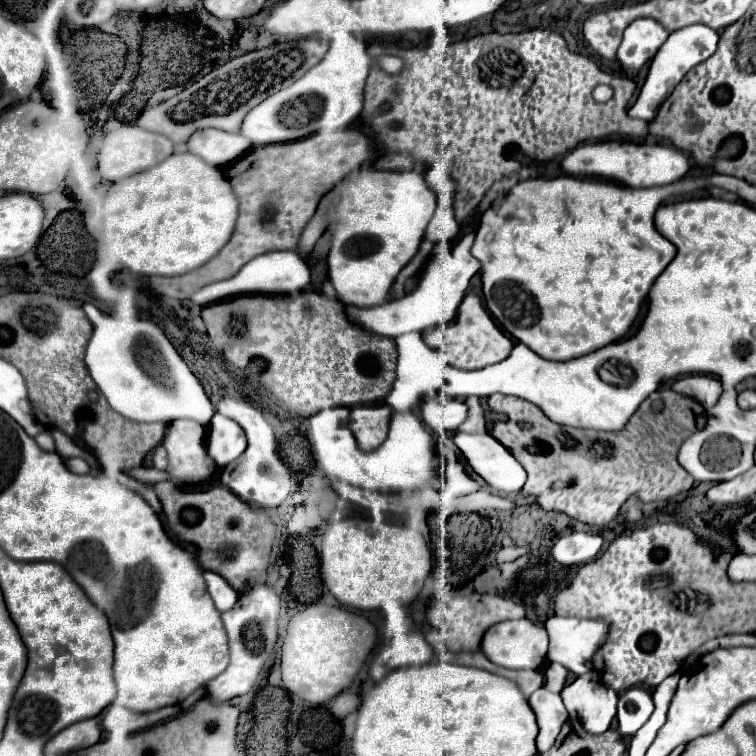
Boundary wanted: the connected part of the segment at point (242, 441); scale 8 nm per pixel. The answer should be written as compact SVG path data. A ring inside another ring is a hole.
M220 413L210 421L208 433L208 455L218 463L218 467L228 465L246 449L246 435L240 425Z

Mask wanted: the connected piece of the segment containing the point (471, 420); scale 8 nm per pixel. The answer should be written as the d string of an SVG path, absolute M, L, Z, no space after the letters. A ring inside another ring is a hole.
M466 401L468 407L472 409L472 413L468 415L468 421L464 425L460 425L460 431L464 433L486 433L486 421L484 421L484 413L478 401Z

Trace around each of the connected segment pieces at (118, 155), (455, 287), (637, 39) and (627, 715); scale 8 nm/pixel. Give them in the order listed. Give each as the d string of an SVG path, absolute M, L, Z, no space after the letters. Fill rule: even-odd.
M122 125L120 129L114 129L104 137L102 149L98 151L98 173L108 181L120 181L124 177L130 177L132 173L150 169L150 165L156 165L170 155L172 155L172 141L168 137L146 131L138 125Z
M474 233L464 235L450 251L440 251L436 247L424 275L420 277L420 285L414 293L404 295L400 299L392 299L386 305L372 307L372 309L358 309L348 305L346 315L352 323L364 327L370 333L376 333L380 337L398 337L408 331L424 331L428 327L448 323L454 319L456 309L460 301L466 295L466 289L470 285L470 279L478 273L480 263L470 255L470 247L474 241Z
M654 19L632 21L624 31L622 43L616 53L622 69L640 71L648 61L652 61L652 57L666 39L668 31L658 21Z
M630 687L620 695L616 718L618 730L624 737L632 737L652 715L654 701L652 691L646 687Z

